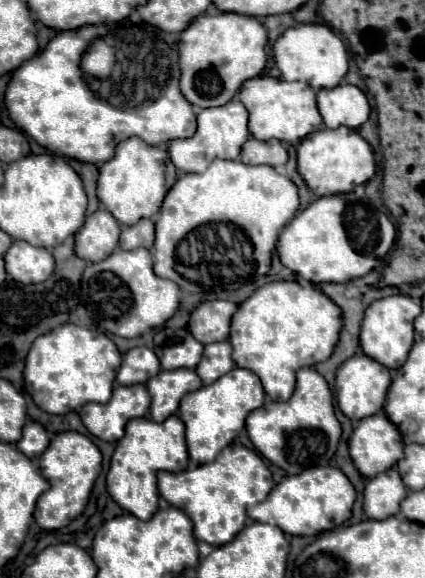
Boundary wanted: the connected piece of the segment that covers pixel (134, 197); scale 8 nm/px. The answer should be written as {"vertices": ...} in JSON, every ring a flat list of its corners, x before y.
{"vertices":[[130,137,116,145,116,153,100,167,96,195,100,203,122,225,136,225,144,217,154,217,168,193,166,189,168,153,160,147,146,145,140,137]]}

